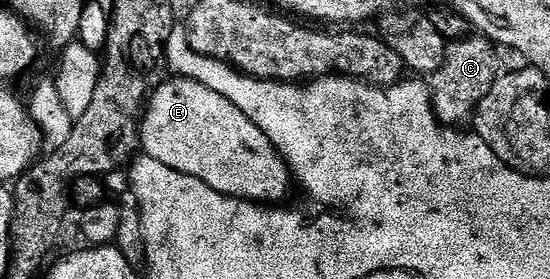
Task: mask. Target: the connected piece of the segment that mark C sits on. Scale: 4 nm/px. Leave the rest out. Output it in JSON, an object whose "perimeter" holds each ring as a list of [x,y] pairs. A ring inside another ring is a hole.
{"perimeter":[[[471,34],[465,40],[449,41],[446,61],[432,76],[432,99],[439,124],[466,126],[473,121],[478,104],[499,78],[498,51],[494,41],[481,34]]]}

